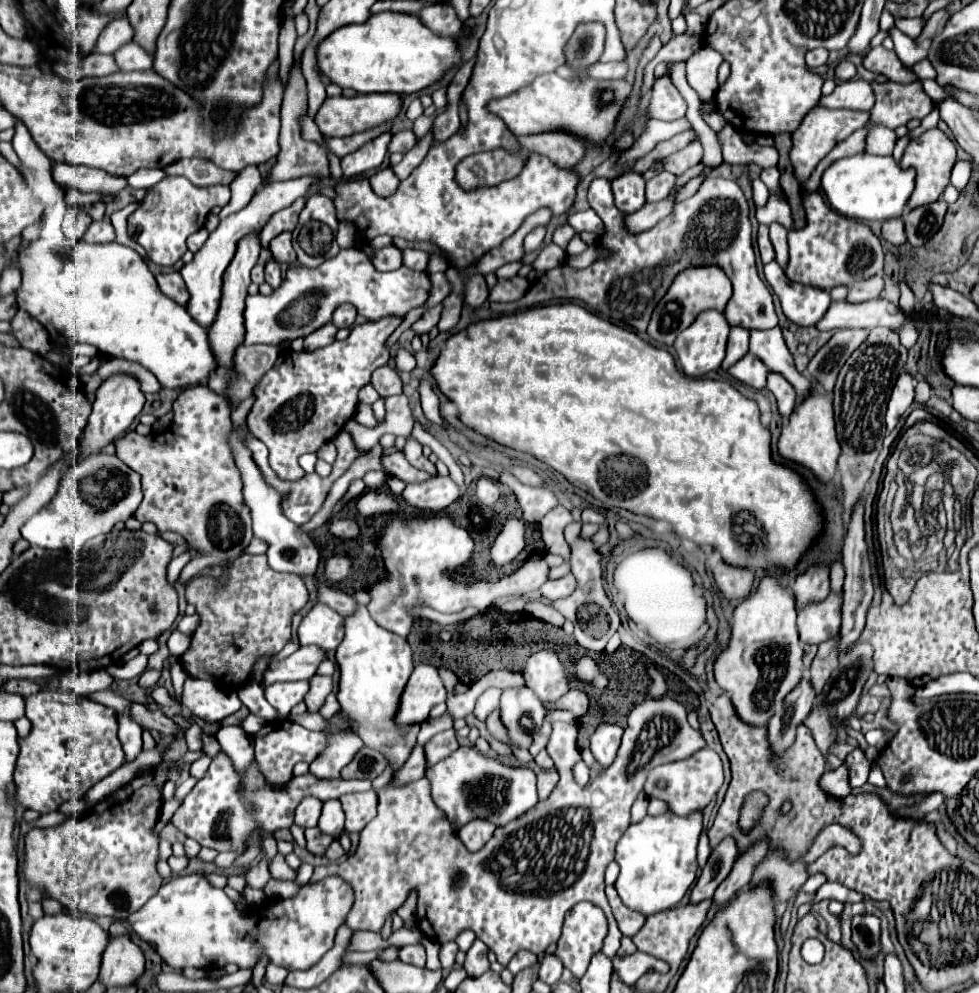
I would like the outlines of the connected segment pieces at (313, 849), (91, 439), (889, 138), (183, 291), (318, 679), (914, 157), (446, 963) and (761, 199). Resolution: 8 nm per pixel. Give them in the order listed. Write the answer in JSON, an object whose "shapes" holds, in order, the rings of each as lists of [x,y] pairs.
{"shapes":[[[[307,828],[305,840],[307,840],[307,850],[315,856],[323,856],[327,846],[333,842],[333,838],[329,838],[329,834],[323,834],[319,828]]],[[[113,374],[109,376],[99,388],[97,388],[97,398],[93,402],[93,412],[89,416],[89,424],[81,436],[81,450],[85,452],[85,458],[91,454],[97,454],[105,444],[113,442],[117,436],[125,434],[137,414],[141,412],[145,404],[145,396],[139,388],[139,380],[131,374]]],[[[875,126],[867,136],[865,152],[877,154],[877,156],[891,156],[895,142],[897,142],[897,136],[893,130],[887,130],[885,126]]],[[[165,272],[157,276],[157,284],[161,288],[163,294],[167,294],[171,300],[175,300],[181,306],[187,306],[189,302],[189,294],[187,294],[187,286],[181,278],[179,272]]],[[[313,676],[311,678],[311,688],[305,696],[305,704],[309,712],[319,712],[319,708],[323,706],[325,698],[331,694],[333,690],[333,680],[329,676]]],[[[939,128],[927,130],[919,138],[909,142],[909,146],[905,148],[905,154],[899,162],[903,168],[915,168],[915,172],[917,172],[917,184],[915,184],[915,190],[913,190],[909,202],[907,202],[909,210],[913,210],[915,206],[927,206],[927,204],[939,200],[939,196],[943,194],[943,190],[949,184],[949,176],[951,176],[951,168],[953,168],[955,160],[957,160],[955,158],[955,144]]],[[[445,942],[445,944],[441,944],[439,958],[441,958],[441,966],[443,966],[443,970],[449,970],[449,968],[453,968],[457,950],[459,950],[459,948],[457,948],[457,944],[455,944],[455,942]]],[[[759,178],[753,180],[753,198],[755,198],[757,206],[765,206],[765,202],[769,202],[769,198],[771,198],[771,190]]]]}

